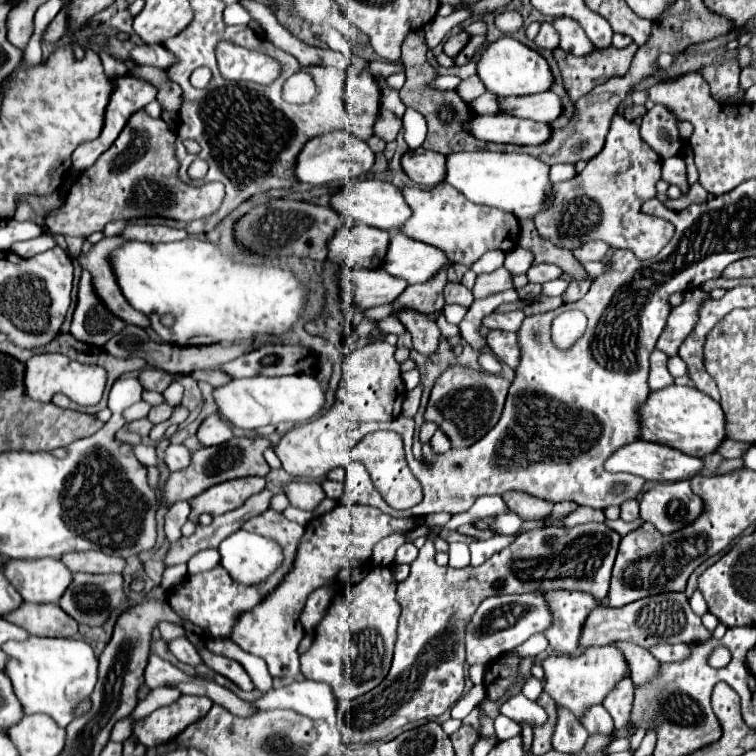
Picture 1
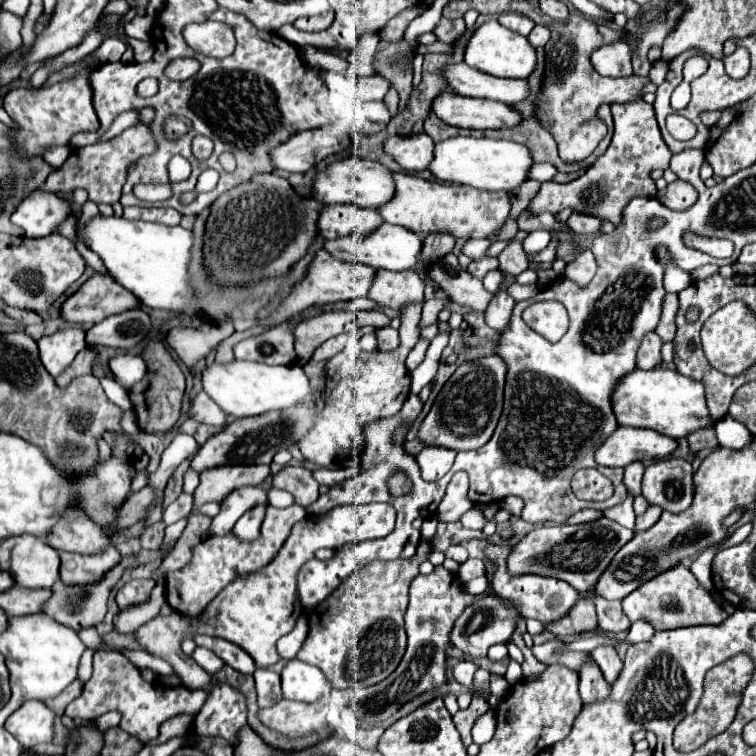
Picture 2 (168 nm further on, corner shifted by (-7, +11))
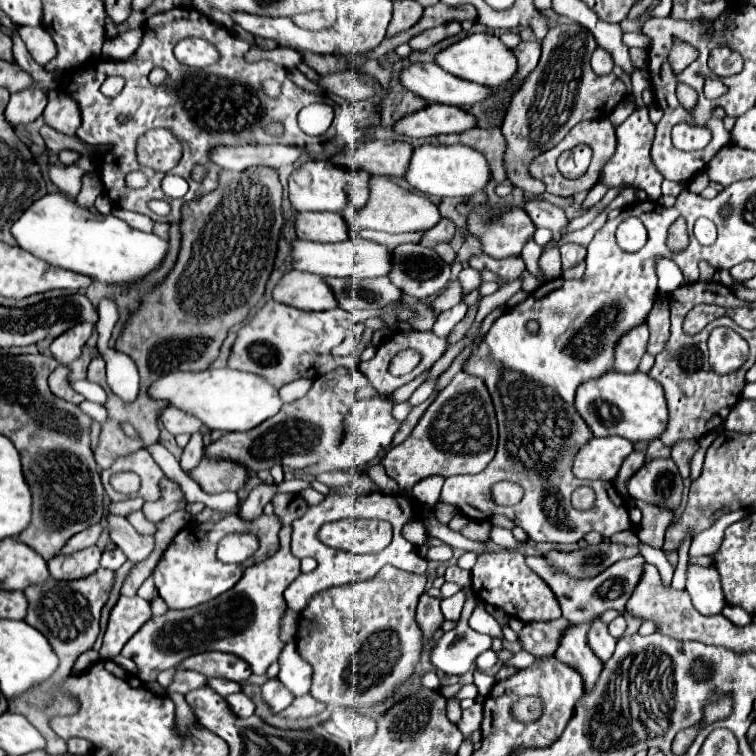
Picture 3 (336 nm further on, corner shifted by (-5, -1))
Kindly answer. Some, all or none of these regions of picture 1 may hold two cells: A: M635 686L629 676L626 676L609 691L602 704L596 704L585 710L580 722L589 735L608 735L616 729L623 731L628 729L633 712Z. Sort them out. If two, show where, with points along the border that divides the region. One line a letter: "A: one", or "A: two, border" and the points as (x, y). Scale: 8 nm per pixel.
A: two, border (601, 705), (610, 715), (616, 728)

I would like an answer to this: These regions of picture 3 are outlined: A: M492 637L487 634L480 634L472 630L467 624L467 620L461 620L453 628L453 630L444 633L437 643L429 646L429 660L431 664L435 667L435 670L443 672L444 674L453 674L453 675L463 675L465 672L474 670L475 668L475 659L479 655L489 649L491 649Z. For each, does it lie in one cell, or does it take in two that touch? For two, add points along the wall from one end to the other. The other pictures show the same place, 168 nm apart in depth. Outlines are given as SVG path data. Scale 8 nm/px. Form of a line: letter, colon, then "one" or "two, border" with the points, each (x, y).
A: one

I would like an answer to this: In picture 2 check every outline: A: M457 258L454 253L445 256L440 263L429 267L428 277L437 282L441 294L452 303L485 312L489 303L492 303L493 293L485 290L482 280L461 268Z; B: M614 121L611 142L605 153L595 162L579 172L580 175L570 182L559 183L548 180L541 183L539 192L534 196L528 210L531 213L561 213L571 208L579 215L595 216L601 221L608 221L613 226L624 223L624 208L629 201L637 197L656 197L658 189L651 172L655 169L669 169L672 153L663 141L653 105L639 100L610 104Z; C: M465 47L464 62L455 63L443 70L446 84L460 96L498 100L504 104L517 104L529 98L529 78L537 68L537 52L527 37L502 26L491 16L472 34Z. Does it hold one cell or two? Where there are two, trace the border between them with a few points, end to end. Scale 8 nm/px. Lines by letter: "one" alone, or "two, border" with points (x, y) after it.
A: one
B: one
C: two, border (464, 61), (491, 75), (525, 79)

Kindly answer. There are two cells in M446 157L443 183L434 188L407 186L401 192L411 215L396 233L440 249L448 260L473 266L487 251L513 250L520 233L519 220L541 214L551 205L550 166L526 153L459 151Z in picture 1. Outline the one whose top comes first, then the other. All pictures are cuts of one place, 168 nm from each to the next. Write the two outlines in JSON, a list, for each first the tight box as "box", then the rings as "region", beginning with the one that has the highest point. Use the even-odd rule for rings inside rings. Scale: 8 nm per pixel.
[{"box":[443,151,553,220],"region":[[[459,151],[445,157],[446,175],[443,182],[461,191],[471,203],[496,207],[519,220],[532,219],[551,205],[553,183],[549,178],[550,166],[526,153]]]},{"box":[396,183,520,267],"region":[[[439,183],[434,188],[407,186],[401,192],[411,209],[411,215],[396,233],[403,233],[415,241],[440,249],[452,265],[462,263],[470,267],[487,251],[500,250],[505,254],[517,246],[520,225],[515,215],[496,207],[471,203],[461,191],[447,183]]]}]

